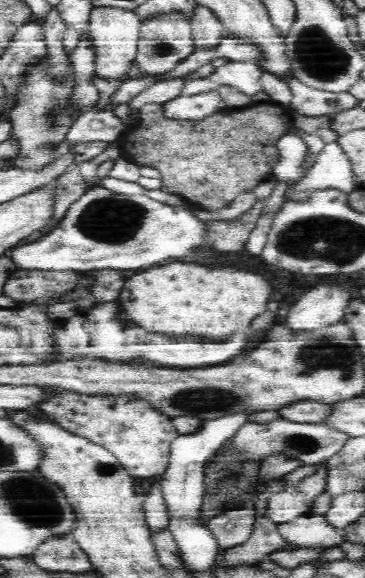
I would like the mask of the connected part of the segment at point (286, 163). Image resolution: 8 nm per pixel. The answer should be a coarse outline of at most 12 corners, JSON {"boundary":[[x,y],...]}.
{"boundary":[[287,131],[275,141],[277,180],[299,182],[308,151],[305,142]]}

